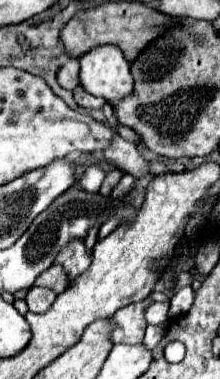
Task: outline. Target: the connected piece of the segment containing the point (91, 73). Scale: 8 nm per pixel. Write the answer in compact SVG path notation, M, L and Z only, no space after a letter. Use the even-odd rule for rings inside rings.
M100 45L84 53L80 59L80 85L96 95L104 97L108 103L116 103L126 97L132 87L130 65L124 59L120 47Z

